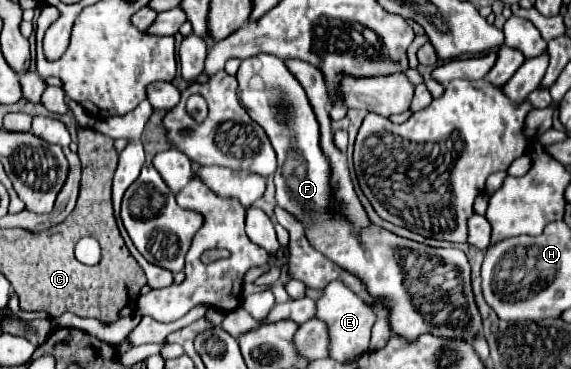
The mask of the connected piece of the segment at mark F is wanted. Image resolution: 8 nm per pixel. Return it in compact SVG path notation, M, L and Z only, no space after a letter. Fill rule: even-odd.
M256 54L242 60L236 78L240 84L237 96L240 96L242 106L246 108L250 118L264 128L278 156L278 170L274 174L276 204L290 212L302 224L310 244L334 264L354 274L374 300L384 300L392 334L404 338L406 342L414 342L422 334L474 342L474 338L482 332L482 318L474 300L470 284L470 262L466 254L456 246L430 246L428 252L428 246L404 240L376 224L370 224L362 230L350 226L352 222L338 210L340 200L334 196L334 184L330 180L330 160L320 148L320 126L304 88L300 88L300 82L288 72L288 68L284 68L284 62L272 54ZM396 248L412 248L420 254L424 252L424 256L440 256L446 270L454 272L448 274L448 278L442 276L446 284L442 282L428 286L428 312L422 312L414 306L412 296L404 286L404 270L398 264L400 256L396 254Z

